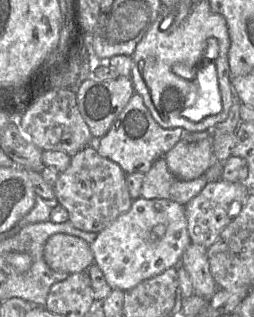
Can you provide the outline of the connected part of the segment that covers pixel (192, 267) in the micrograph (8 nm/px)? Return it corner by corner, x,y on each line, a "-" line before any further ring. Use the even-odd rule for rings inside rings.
189,244
182,255
180,266
189,274
194,294
209,300
218,287
210,273
206,251
203,246

